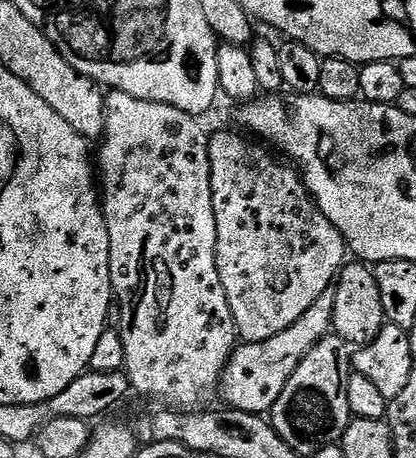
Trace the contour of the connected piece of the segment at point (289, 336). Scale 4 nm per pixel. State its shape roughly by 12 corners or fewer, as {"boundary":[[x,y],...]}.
{"boundary":[[328,288],[292,327],[239,344],[223,402],[269,414],[300,359],[331,336]]}

